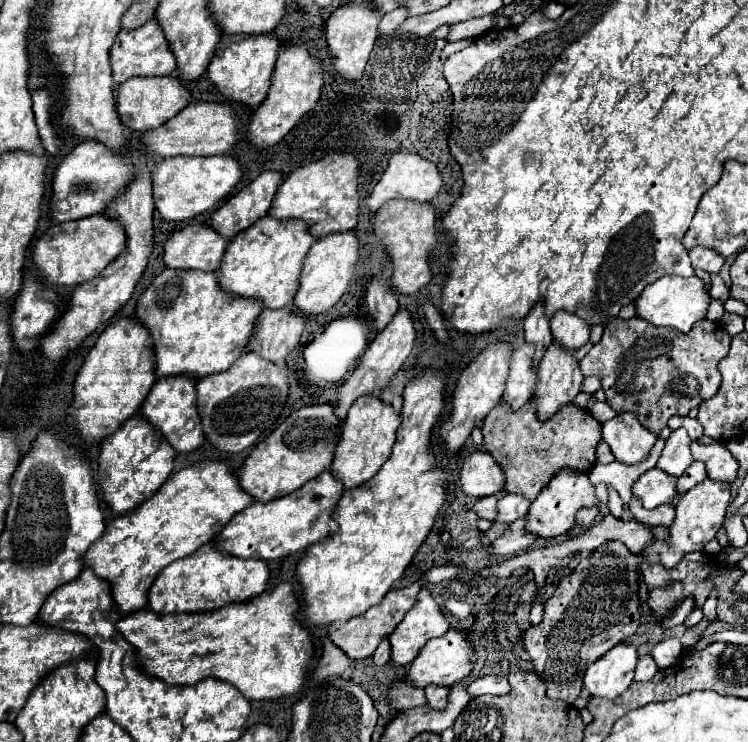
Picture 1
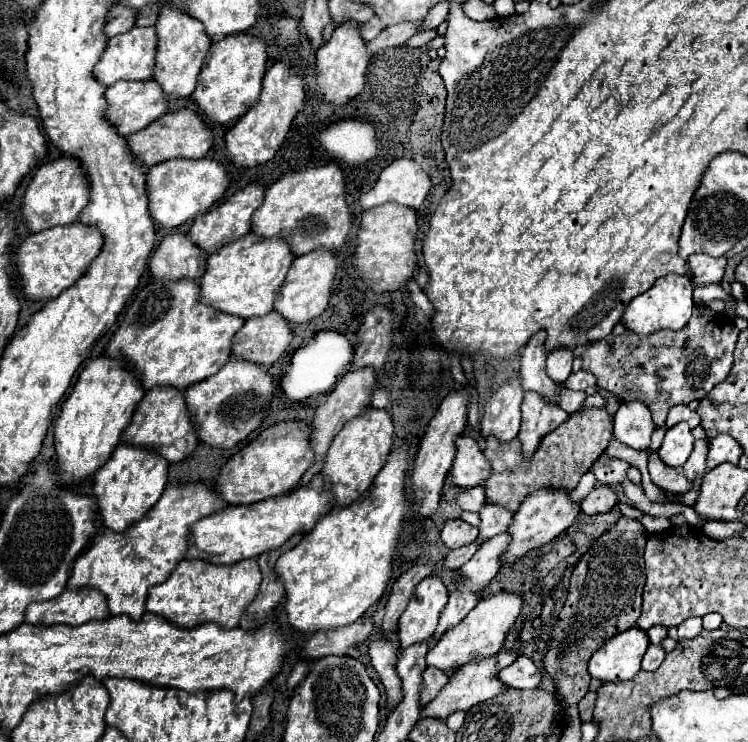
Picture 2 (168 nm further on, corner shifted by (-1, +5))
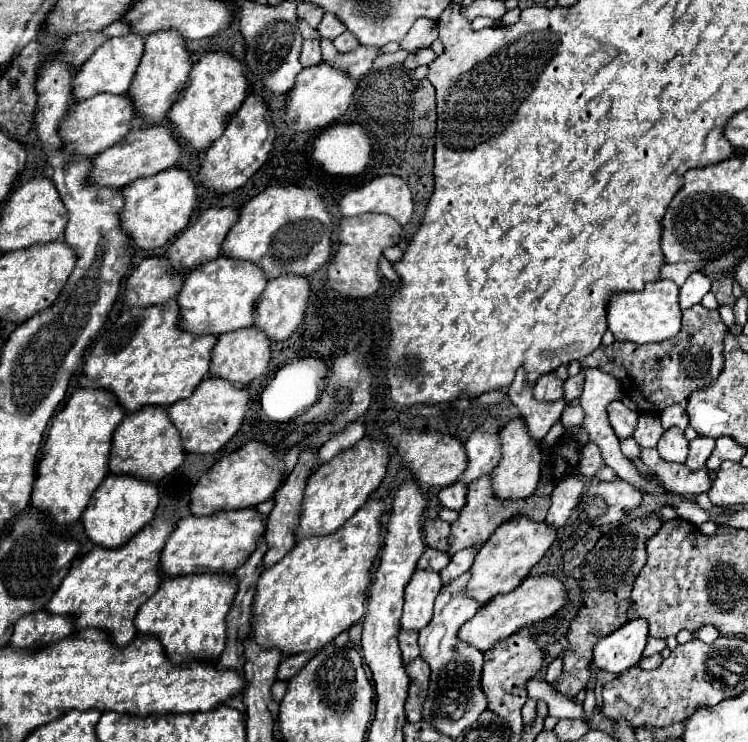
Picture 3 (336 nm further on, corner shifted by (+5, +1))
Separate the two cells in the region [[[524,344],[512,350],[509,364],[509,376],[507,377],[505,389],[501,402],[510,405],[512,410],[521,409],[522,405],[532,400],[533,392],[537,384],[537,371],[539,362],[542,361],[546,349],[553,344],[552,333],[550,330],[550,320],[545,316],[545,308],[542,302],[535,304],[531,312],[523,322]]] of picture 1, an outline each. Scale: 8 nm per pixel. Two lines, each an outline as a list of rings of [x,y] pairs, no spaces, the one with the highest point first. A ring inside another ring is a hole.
[[[542,302],[535,304],[523,322],[524,342],[534,345],[533,367],[538,368],[546,349],[553,344],[550,320],[545,316]]]
[[[524,342],[512,350],[509,364],[509,376],[501,402],[510,405],[512,410],[532,400],[537,384],[538,368],[533,367],[534,345]]]

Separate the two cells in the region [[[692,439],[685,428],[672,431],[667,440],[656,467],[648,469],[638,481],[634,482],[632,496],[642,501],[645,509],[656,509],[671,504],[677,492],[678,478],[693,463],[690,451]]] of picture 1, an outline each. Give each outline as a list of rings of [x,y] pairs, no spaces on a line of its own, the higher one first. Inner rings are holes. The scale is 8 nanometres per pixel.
[[[685,428],[672,431],[669,438],[665,440],[665,446],[656,467],[669,475],[674,475],[675,478],[681,477],[685,469],[688,469],[694,461],[690,451],[691,442],[692,439],[689,438]]]
[[[658,467],[648,469],[638,481],[634,482],[632,496],[642,501],[645,509],[656,509],[664,504],[671,504],[677,492],[677,481],[674,475],[665,473]]]

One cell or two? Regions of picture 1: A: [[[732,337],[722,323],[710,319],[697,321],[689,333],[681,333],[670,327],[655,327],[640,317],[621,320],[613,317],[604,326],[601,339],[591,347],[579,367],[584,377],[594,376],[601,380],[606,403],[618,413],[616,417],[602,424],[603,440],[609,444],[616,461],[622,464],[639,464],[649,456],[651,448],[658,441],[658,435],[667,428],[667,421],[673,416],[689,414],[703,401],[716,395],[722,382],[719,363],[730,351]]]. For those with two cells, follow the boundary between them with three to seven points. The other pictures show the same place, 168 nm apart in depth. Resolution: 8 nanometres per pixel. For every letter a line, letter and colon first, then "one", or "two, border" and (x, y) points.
A: two, border (618, 413), (632, 412), (642, 425), (657, 436)

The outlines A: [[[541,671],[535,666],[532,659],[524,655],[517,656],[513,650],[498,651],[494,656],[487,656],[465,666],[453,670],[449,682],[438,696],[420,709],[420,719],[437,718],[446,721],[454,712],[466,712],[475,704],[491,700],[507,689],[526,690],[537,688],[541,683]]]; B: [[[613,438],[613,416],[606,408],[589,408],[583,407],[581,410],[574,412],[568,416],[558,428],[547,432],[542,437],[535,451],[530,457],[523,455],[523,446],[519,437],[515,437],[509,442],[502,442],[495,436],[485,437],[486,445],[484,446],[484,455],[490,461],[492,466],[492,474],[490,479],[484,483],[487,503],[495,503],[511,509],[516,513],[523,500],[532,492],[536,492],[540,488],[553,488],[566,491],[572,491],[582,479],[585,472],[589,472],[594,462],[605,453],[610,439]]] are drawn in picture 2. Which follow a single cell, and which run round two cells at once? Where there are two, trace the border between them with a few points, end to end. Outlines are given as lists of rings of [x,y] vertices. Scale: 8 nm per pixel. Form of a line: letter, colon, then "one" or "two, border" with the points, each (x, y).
A: two, border (517, 657), (497, 674), (497, 678), (507, 688)
B: one

